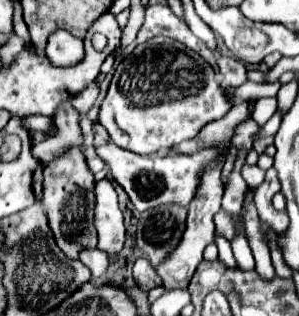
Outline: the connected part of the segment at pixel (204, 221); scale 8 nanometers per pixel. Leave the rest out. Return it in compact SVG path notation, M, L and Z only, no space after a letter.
M225 157L219 159L207 173L203 175L203 183L199 185L197 197L189 205L189 215L187 215L187 229L183 233L183 239L179 247L157 267L159 277L163 279L165 289L187 289L189 281L197 269L197 265L203 261L203 249L207 245L215 243L215 225L213 225L213 215L221 209L221 197L223 197L223 183L221 183L221 167L225 163Z

